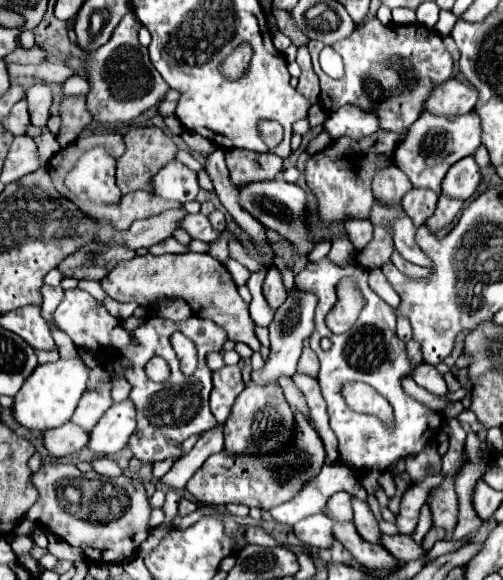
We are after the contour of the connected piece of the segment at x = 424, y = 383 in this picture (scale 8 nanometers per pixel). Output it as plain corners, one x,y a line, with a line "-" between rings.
420,364
420,366
412,372
412,378
414,378
414,382
416,382
418,386
426,388
428,392
432,392
432,394
436,394
436,396
442,396
442,394
448,392
442,374
440,374
434,366
430,366
430,364

